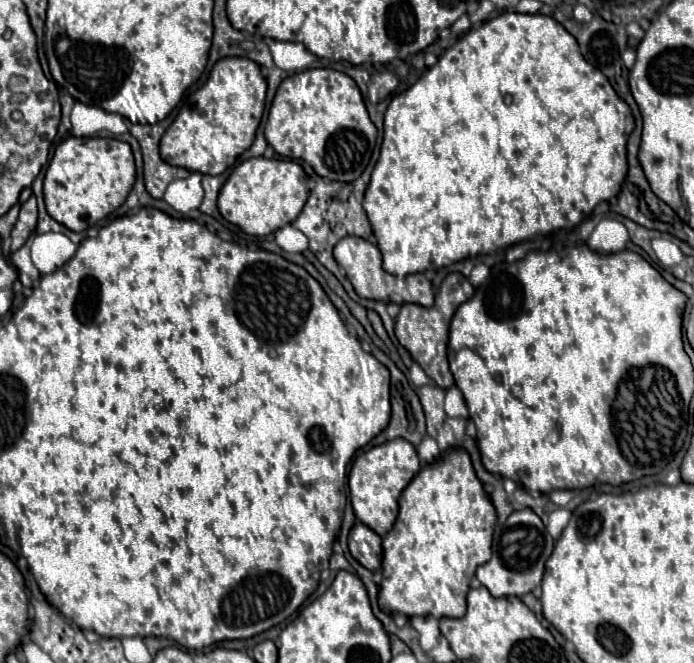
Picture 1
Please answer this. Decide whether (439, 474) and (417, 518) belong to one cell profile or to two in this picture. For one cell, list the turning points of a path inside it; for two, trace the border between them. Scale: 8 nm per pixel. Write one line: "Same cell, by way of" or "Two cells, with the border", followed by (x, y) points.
Same cell, by way of (426, 496)

